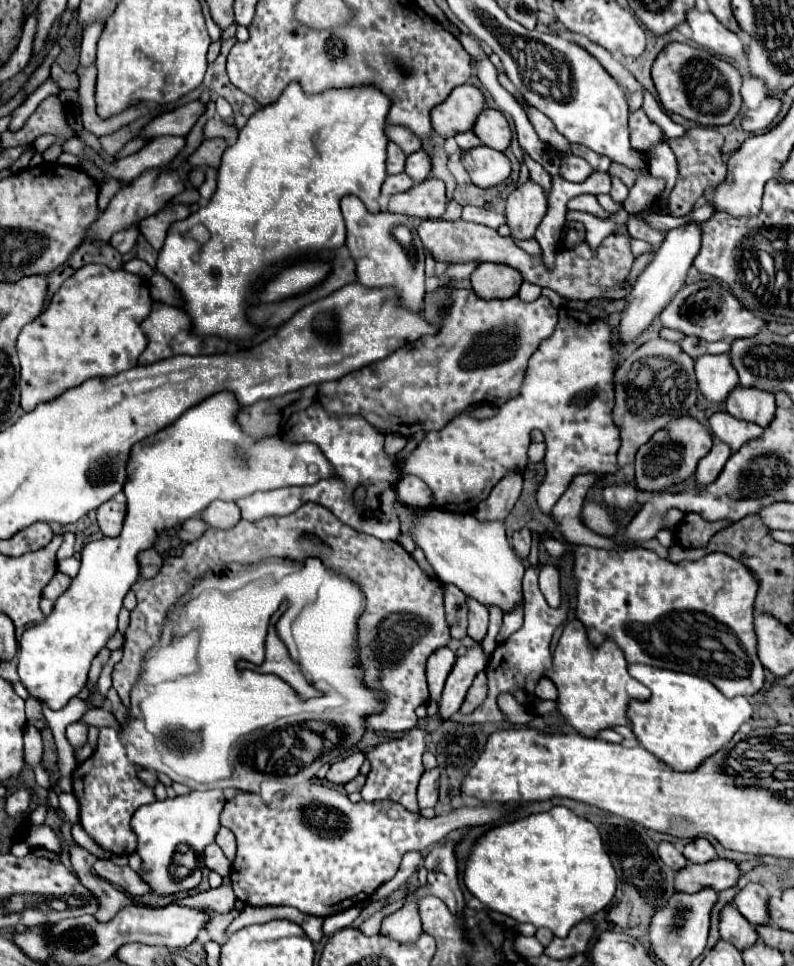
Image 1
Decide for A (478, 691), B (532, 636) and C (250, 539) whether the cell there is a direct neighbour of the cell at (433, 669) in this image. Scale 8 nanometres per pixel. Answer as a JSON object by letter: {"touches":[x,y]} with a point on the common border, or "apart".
{"A":"apart","B":"apart","C":{"touches":[425,671]}}

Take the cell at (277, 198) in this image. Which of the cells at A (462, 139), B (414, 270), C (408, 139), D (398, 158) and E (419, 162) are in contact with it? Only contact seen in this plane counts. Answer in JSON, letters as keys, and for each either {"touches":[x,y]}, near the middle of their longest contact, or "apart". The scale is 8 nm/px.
{"A":"apart","B":{"touches":[344,218]},"C":{"touches":[385,134]},"D":{"touches":[385,159]},"E":"apart"}

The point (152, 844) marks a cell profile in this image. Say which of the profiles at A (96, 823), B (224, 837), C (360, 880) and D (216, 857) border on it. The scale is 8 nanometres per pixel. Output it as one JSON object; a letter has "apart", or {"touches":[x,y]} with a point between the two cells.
{"A":{"touches":[131,824]},"B":{"touches":[216,833]},"C":{"touches":[220,814]},"D":{"touches":[203,853]}}

